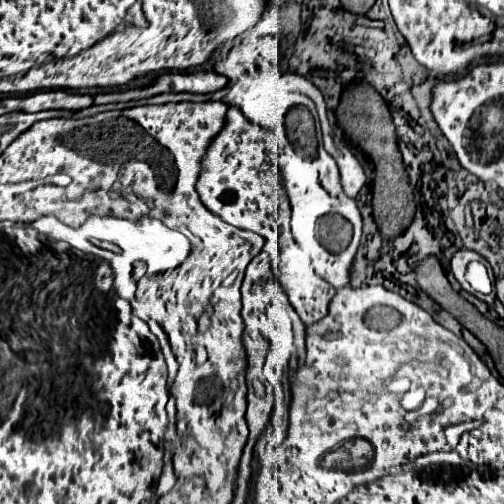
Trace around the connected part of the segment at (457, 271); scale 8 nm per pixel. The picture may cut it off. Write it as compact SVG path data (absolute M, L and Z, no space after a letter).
M461 247L455 255L453 255L453 259L451 259L451 271L453 271L453 275L455 275L455 279L461 283L461 287L465 289L465 291L469 291L469 293L473 293L473 295L477 295L479 299L483 299L483 301L491 301L491 295L487 297L487 295L481 295L481 293L477 293L469 283L467 283L467 279L465 279L465 267L467 267L467 263L469 261L481 261L481 263L487 263L477 251L471 251L471 249L465 249L465 247Z

